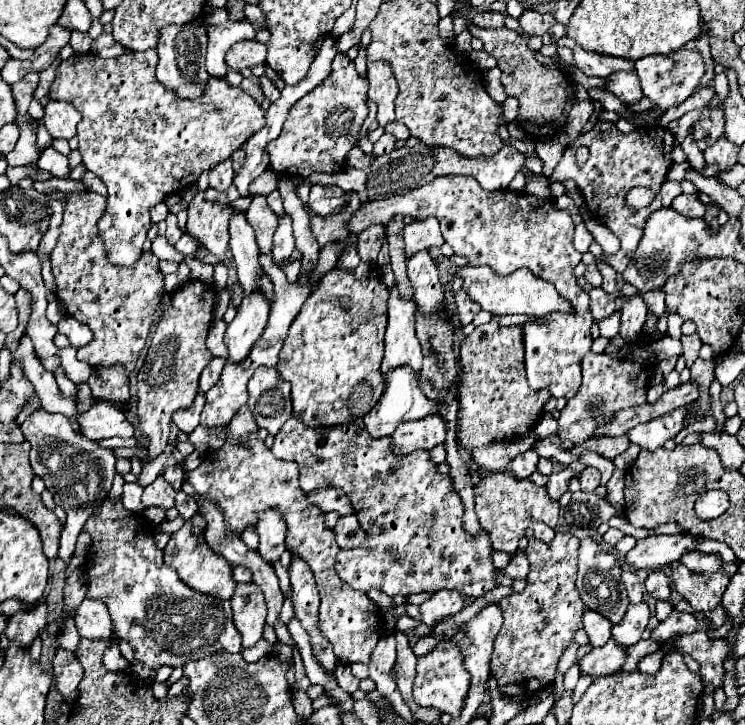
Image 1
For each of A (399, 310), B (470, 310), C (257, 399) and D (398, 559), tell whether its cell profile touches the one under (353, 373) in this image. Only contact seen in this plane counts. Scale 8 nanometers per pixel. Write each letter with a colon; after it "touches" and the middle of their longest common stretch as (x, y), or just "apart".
A: touches (385, 332)
B: apart
C: touches (290, 389)
D: touches (322, 425)

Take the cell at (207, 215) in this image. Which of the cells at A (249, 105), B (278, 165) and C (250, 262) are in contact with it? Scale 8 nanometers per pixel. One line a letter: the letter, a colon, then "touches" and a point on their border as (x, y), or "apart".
A: touches (200, 175)
B: apart
C: touches (228, 231)

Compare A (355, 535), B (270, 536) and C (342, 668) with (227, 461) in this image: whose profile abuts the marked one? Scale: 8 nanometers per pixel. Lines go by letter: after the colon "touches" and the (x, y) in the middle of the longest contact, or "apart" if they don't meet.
A: touches (336, 539)
B: touches (281, 517)
C: touches (344, 661)

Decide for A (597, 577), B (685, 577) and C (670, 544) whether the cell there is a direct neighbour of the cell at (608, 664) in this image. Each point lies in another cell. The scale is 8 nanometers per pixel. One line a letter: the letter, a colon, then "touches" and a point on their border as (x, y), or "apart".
A: apart
B: apart
C: apart

